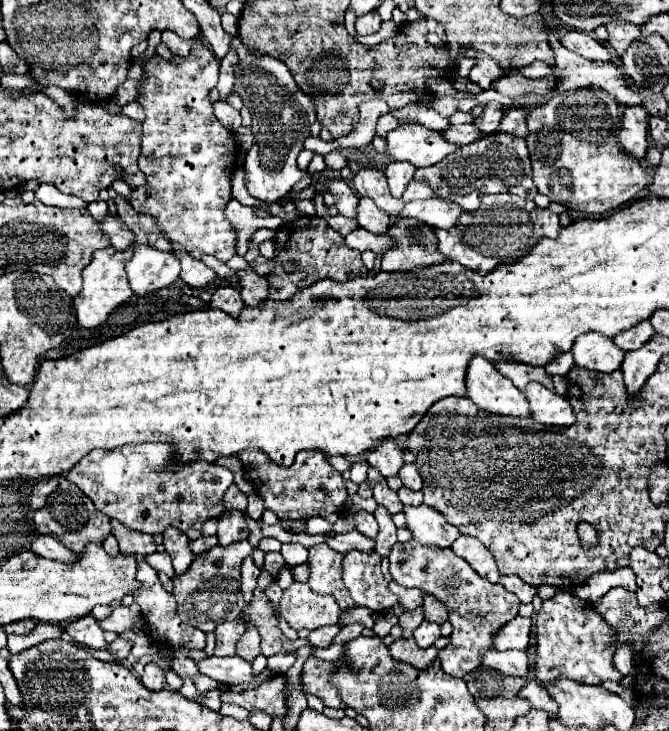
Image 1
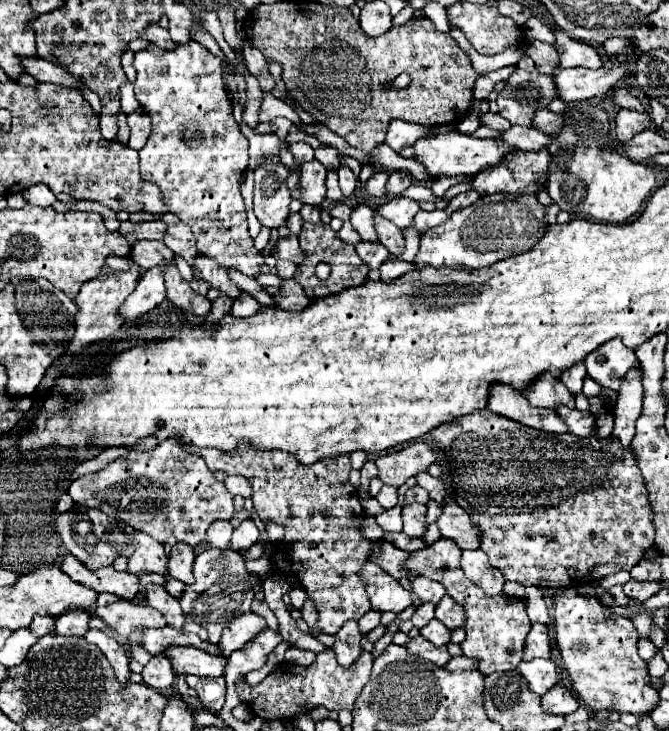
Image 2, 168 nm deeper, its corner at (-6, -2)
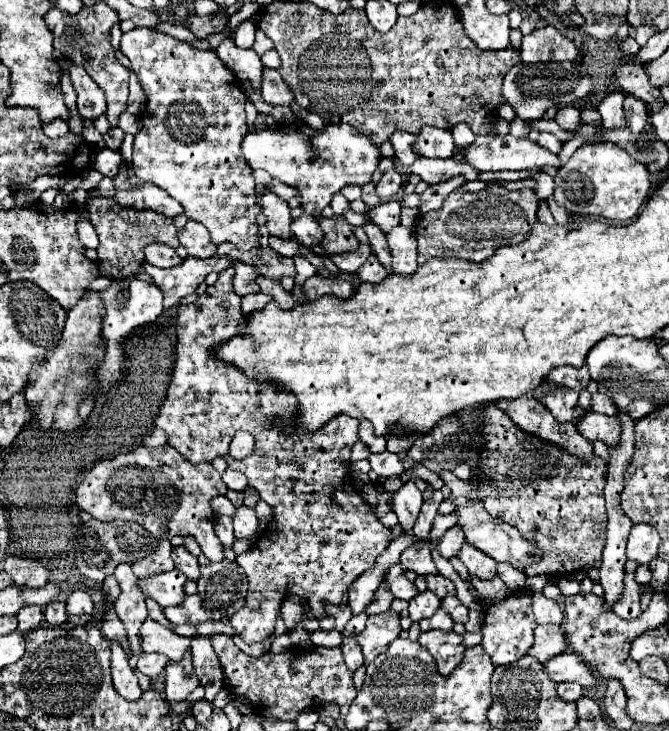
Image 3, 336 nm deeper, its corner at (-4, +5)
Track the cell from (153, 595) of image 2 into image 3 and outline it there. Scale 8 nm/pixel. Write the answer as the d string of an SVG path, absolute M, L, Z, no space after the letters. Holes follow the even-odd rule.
M193 595L193 597L187 597L185 603L177 605L177 607L165 607L163 609L167 619L173 621L175 625L181 625L181 623L189 623L189 625L199 625L199 623L205 623L209 619L219 619L217 613L209 613L203 605L203 600L199 595Z

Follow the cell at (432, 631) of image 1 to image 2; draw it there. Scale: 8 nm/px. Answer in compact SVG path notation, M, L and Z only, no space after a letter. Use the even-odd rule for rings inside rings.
M433 618L427 626L423 626L423 628L421 628L421 636L423 636L425 640L433 642L435 646L445 646L445 644L449 644L451 630L449 630L445 624L441 624L439 620L435 620L435 618Z

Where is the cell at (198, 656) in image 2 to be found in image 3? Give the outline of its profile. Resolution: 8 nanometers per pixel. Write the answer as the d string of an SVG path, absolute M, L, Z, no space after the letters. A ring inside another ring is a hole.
M147 619L141 627L141 637L143 637L143 651L145 653L163 653L167 655L171 661L181 661L187 653L189 653L189 647L191 647L191 641L193 637L183 637L183 635L177 635L175 631L155 623L153 619Z

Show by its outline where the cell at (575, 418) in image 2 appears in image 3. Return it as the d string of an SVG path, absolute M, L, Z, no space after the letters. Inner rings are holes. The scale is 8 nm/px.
M595 411L585 413L575 425L577 425L577 431L585 439L589 439L589 441L601 439L607 447L609 447L609 443L613 443L613 439L617 439L617 431L621 431L617 417L609 417L609 415L595 413Z

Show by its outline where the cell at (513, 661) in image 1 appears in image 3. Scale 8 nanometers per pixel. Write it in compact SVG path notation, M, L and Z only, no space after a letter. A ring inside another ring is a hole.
M565 651L561 655L551 657L543 663L543 671L549 675L553 683L565 683L565 681L577 681L583 689L591 689L599 685L599 679L585 667L585 663L571 651Z

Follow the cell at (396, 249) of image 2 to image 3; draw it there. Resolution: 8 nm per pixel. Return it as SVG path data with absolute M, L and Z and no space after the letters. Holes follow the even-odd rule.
M403 225L393 227L387 235L387 243L391 249L391 271L397 275L411 275L417 271L417 243L415 231Z

